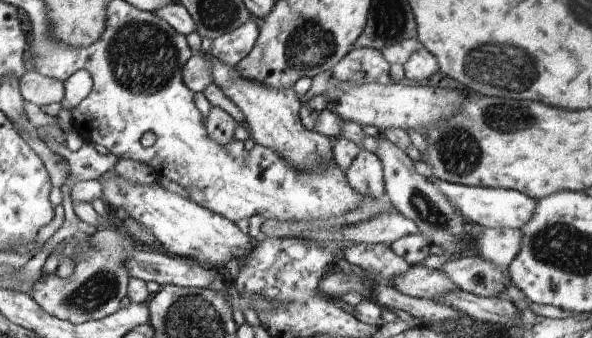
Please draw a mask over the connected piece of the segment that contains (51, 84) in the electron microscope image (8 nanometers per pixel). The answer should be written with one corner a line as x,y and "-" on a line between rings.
36,69
26,72
19,79
21,96
26,102
41,105
58,103
64,95
64,82
61,79
42,75

